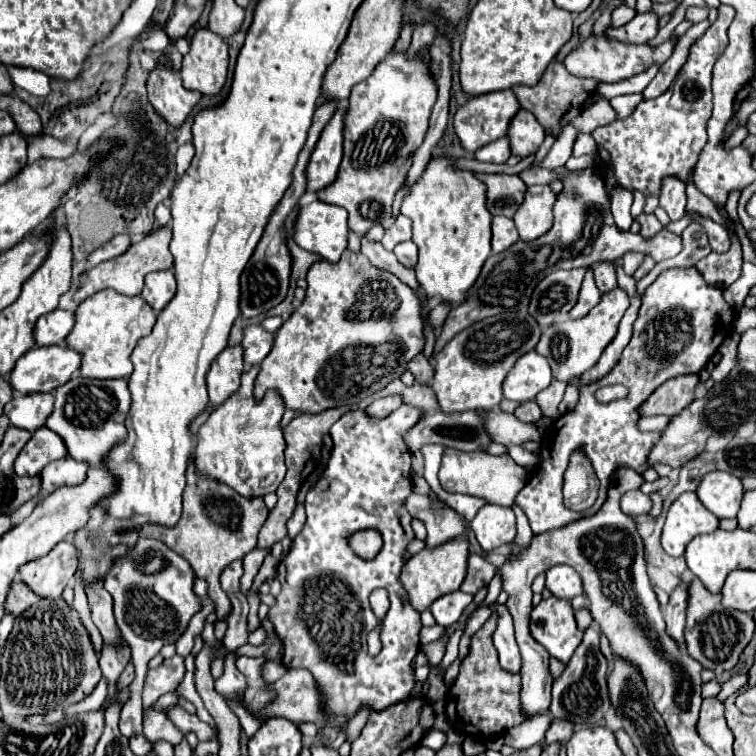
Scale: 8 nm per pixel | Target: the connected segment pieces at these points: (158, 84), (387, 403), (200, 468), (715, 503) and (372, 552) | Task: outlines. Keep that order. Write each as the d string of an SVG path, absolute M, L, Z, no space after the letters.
M165 59L149 73L147 89L155 113L159 113L159 117L163 117L171 127L181 127L201 99L197 91L187 91L181 85L179 75L169 69Z
M389 395L389 397L383 397L383 399L373 401L365 411L367 411L371 417L387 417L387 415L389 415L391 411L395 411L401 403L403 403L401 395Z
M251 367L241 375L241 387L223 405L219 405L211 417L197 431L195 449L195 473L199 477L215 479L235 489L247 499L273 493L285 477L285 439L279 429L279 421L285 413L283 401L275 391L269 391L261 403L255 403L253 383L259 367Z
M711 471L699 483L697 495L701 503L719 519L735 517L743 499L743 485L741 479L731 473Z
M365 529L365 531L355 533L355 535L349 539L349 545L351 545L351 549L353 549L361 559L369 561L369 559L373 559L373 557L379 553L379 549L381 549L381 545L383 545L383 539L381 539L379 531L375 531L375 529Z

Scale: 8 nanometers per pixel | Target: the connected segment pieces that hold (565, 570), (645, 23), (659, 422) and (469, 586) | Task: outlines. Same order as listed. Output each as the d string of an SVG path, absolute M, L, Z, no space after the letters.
M557 565L545 571L547 579L545 579L545 587L561 599L573 599L575 595L583 593L583 585L581 585L581 577L579 573L569 567L569 565Z
M637 13L625 27L621 27L621 29L609 27L607 35L615 37L617 41L623 41L623 43L641 45L641 43L653 39L657 35L657 31L659 31L657 13L643 13L643 15Z
M653 415L653 417L641 417L639 419L639 429L641 431L663 431L669 425L671 417L663 415Z
M471 555L468 558L467 577L461 585L461 591L475 595L483 585L487 585L493 579L495 571L497 569L487 559L483 559L479 555Z

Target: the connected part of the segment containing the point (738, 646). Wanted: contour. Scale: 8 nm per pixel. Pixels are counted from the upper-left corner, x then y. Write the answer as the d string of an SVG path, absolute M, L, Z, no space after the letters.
M699 579L689 583L689 607L687 607L687 625L685 625L685 641L687 651L695 657L705 669L715 673L729 671L737 665L739 655L749 645L755 631L755 621L751 613L731 611L721 605L721 593L709 593Z

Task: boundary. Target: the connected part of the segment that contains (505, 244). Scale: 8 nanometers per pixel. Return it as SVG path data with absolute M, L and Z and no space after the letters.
M503 215L493 217L493 241L491 241L493 253L503 253L503 249L509 249L517 241L519 241L519 233L515 229L513 219Z

